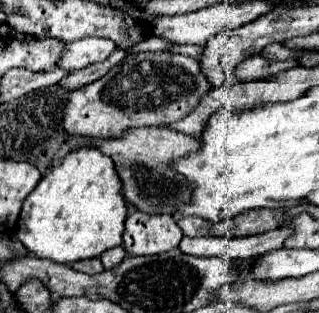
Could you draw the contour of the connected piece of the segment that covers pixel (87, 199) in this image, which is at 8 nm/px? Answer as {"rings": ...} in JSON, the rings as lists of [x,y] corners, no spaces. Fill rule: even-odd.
{"rings":[[[77,149],[61,159],[61,165],[43,177],[23,203],[17,221],[17,239],[35,257],[47,257],[57,263],[75,263],[99,257],[103,251],[123,243],[125,201],[115,165],[97,149]]]}

